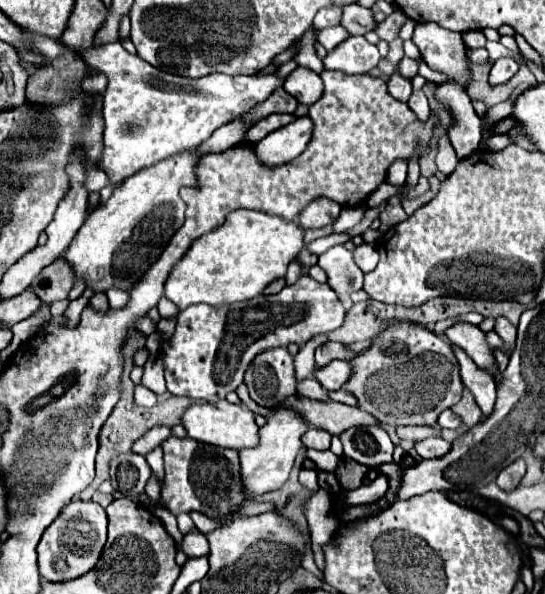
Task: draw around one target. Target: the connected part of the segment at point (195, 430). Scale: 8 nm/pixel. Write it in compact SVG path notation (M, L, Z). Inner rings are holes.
M220 400L214 404L194 402L186 408L180 422L186 428L186 434L198 442L206 442L222 448L234 448L234 450L250 448L258 444L258 426L254 422L254 414L242 404L230 404L228 400Z

